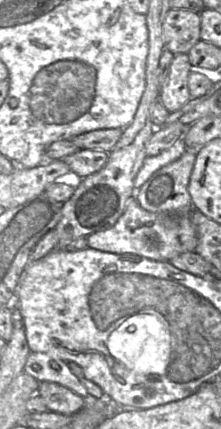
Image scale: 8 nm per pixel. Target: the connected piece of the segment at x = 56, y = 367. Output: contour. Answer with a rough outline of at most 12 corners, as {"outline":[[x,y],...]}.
{"outline":[[31,351],[24,371],[39,382],[54,382],[84,399],[84,385],[62,359]]}

